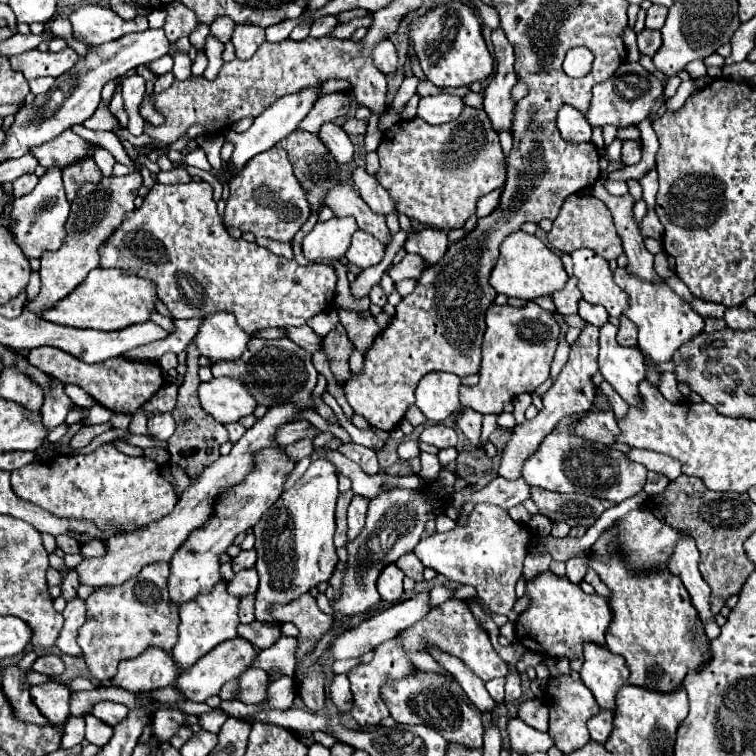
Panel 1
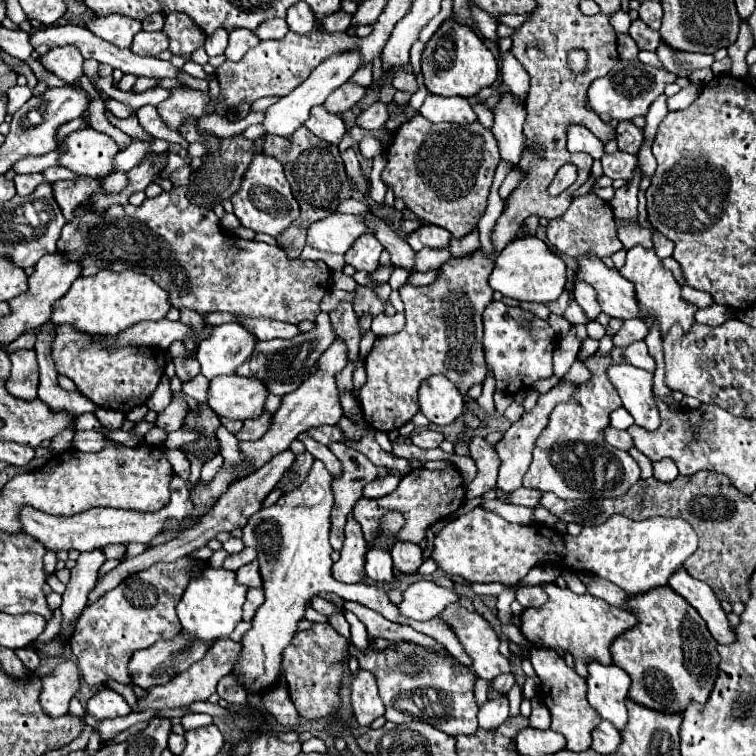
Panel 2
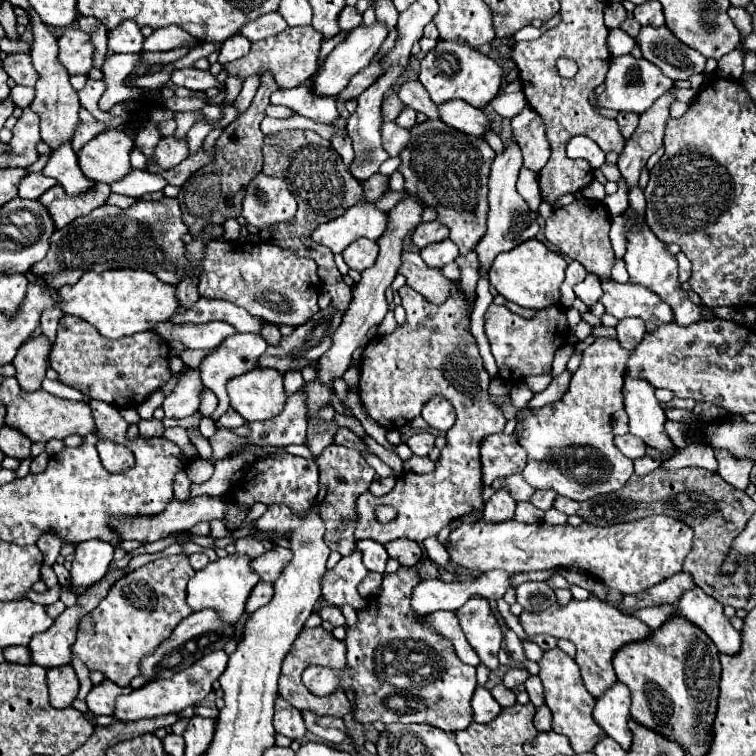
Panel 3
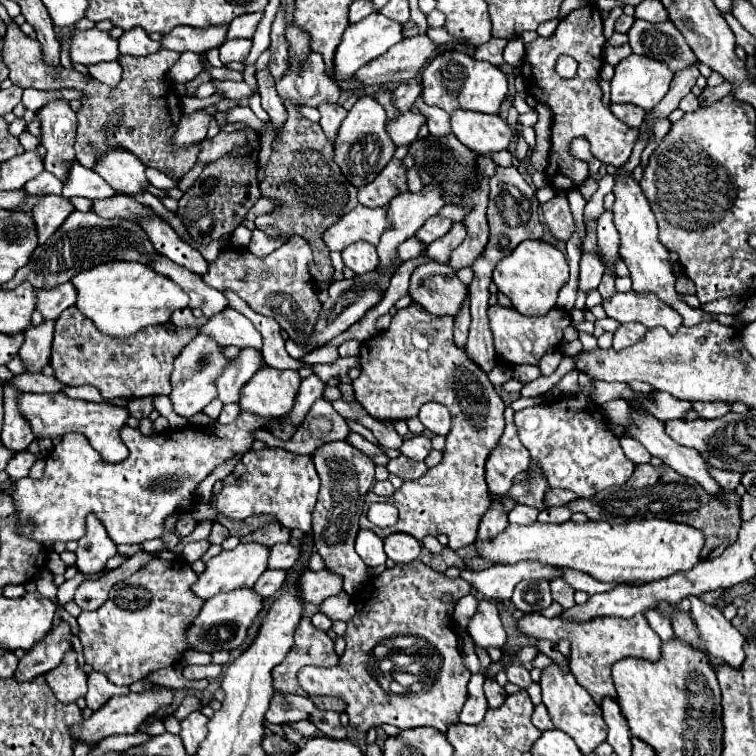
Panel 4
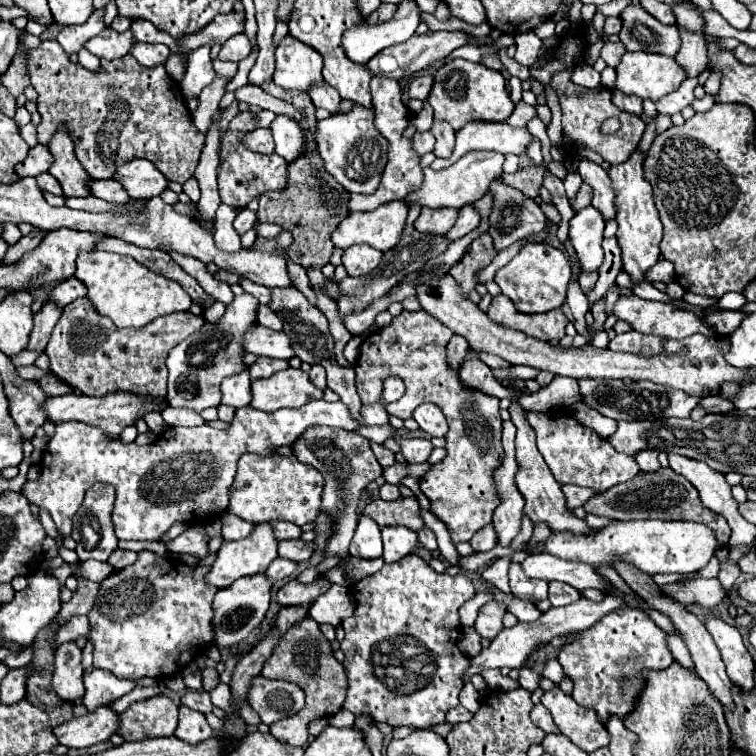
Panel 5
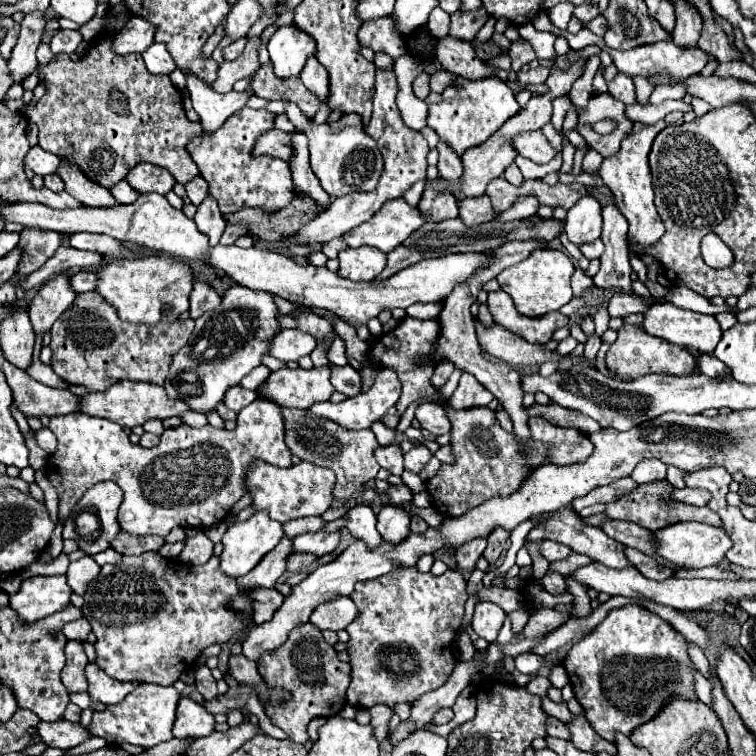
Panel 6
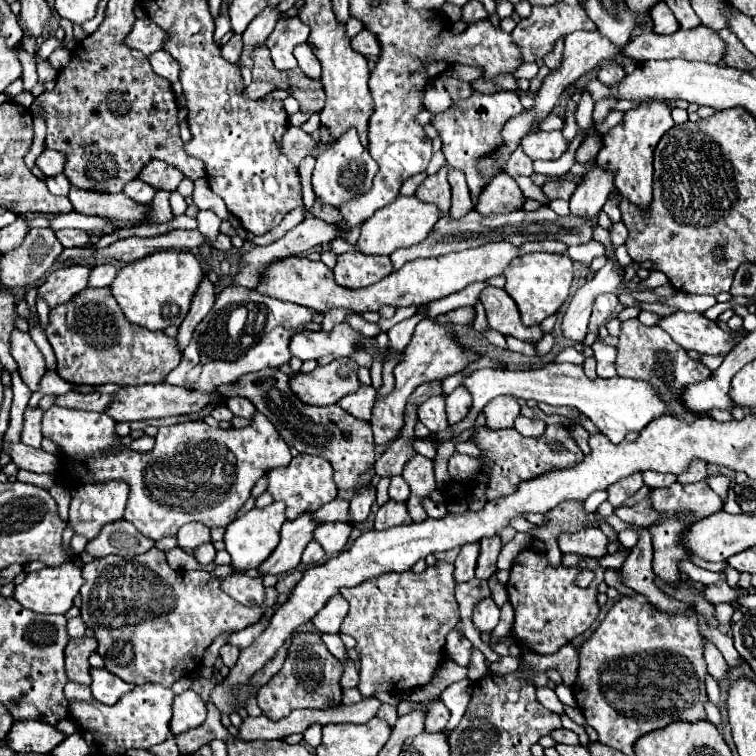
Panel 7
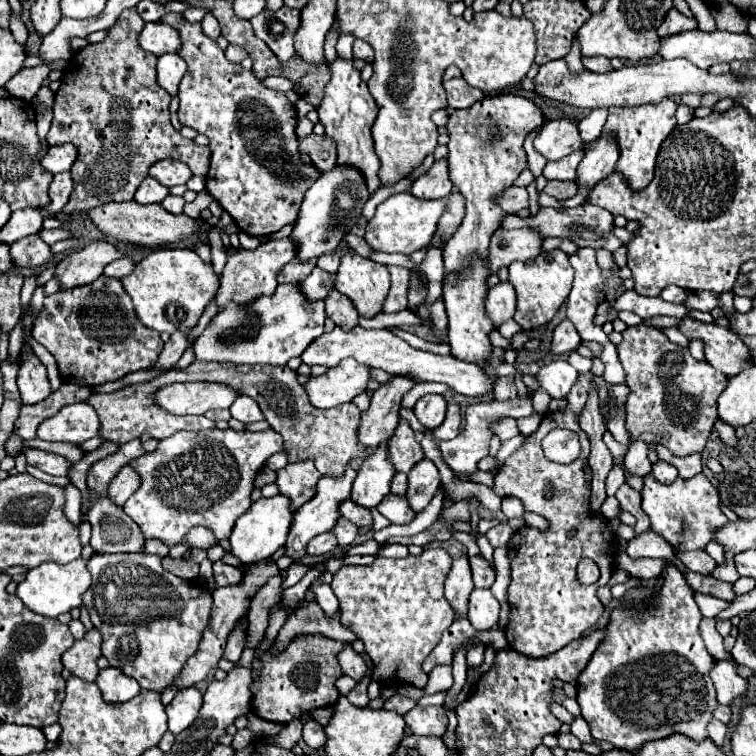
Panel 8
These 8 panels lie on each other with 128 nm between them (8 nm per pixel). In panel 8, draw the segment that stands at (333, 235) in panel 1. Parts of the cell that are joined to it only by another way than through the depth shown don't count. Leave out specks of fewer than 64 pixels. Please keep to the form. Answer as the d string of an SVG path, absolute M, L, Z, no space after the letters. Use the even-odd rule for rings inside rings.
M410 192L394 194L382 204L378 204L374 218L366 224L366 242L380 252L400 252L400 254L412 254L432 242L438 218L442 216L444 208L448 204L448 198L438 200L420 200L412 196Z

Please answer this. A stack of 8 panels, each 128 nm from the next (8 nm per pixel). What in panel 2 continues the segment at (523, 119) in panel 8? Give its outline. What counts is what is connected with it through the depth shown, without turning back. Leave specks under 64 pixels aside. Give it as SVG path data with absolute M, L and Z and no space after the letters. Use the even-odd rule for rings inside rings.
M448 20L426 42L422 52L422 74L430 94L470 98L476 96L482 88L494 84L498 78L498 62L468 26L460 26L454 20Z

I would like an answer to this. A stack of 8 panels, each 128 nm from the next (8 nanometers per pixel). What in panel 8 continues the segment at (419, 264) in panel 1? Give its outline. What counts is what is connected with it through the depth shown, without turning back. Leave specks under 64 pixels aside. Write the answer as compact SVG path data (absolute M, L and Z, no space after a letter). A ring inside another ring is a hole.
M512 186L512 188L508 188L508 192L504 192L504 196L500 196L498 200L500 200L500 204L504 204L504 208L506 208L508 214L516 214L516 212L522 210L522 208L530 208L526 188Z

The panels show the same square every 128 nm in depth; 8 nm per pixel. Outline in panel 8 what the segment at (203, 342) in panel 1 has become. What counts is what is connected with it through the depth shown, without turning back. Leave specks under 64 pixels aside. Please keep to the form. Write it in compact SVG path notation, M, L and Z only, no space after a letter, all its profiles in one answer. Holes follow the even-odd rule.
M238 396L236 402L230 406L230 412L232 412L232 418L240 420L242 424L252 424L252 422L264 420L264 414L262 414L258 402L252 400L250 396Z

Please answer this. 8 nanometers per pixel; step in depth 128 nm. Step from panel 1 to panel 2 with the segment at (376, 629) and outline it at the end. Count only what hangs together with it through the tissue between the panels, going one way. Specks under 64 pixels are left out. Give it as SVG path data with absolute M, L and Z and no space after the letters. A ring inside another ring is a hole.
M418 580L404 592L404 600L398 608L408 618L430 620L454 602L458 602L458 594L454 590L442 588L432 580Z

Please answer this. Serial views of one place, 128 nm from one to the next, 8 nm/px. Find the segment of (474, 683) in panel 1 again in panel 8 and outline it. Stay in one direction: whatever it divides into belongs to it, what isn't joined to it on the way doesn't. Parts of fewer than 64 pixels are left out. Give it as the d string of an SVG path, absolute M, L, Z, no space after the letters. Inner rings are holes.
M222 560L220 562L214 562L214 578L216 578L216 586L222 588L222 586L234 586L242 580L242 572L234 566L228 566L224 564Z

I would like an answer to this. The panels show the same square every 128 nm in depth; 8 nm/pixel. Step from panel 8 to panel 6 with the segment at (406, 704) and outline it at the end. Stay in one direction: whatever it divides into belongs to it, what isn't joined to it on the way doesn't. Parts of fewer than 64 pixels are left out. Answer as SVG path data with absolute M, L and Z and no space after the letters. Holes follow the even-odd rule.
M380 704L380 706L372 706L370 708L370 714L372 714L372 728L376 732L376 738L378 740L384 740L388 736L388 722L392 718L392 708L388 708L386 704Z

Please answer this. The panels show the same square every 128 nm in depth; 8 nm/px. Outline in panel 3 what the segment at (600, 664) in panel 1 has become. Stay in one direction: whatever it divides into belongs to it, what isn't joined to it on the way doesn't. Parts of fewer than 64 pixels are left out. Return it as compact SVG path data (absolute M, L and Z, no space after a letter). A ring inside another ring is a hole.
M616 682L604 696L596 700L594 708L596 722L604 728L604 732L614 738L624 750L630 748L632 732L628 728L630 720L630 694L624 684Z

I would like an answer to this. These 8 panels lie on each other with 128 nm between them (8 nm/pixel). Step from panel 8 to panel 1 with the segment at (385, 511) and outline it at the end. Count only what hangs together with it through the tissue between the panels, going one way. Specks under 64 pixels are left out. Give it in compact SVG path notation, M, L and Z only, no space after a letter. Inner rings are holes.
M408 552L408 554L400 556L400 558L396 560L396 566L398 566L398 568L400 568L408 578L412 578L414 582L422 582L422 580L424 580L424 578L422 578L424 564L416 558L414 552Z

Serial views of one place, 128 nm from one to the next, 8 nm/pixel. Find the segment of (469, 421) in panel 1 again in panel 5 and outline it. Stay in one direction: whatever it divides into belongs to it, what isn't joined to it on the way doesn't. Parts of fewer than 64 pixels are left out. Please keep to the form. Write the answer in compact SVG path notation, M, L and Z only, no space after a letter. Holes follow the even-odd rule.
M510 420L504 422L504 432L502 432L502 446L504 446L504 460L500 468L494 472L494 480L500 492L500 506L494 512L494 530L498 538L498 546L508 546L510 540L520 532L522 516L524 516L524 498L520 496L514 476L516 476L516 456L514 456L514 436L516 428Z

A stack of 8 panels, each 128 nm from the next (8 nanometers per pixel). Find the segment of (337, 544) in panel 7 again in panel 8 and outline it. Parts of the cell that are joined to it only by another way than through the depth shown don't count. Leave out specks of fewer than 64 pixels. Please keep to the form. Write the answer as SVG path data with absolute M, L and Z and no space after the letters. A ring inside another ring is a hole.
M340 518L340 520L336 522L336 528L332 528L332 532L336 534L338 544L346 548L346 546L350 546L350 544L354 542L354 538L358 536L358 526L356 526L354 522L346 520L346 518Z

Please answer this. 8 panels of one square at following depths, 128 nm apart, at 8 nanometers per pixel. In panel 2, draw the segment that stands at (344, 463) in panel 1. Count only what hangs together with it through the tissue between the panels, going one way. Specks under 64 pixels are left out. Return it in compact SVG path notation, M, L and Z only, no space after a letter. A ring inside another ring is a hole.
M386 474L386 476L382 476L382 478L376 478L376 480L372 480L370 484L366 484L364 496L366 496L366 498L386 496L386 494L390 494L390 492L396 490L398 482L400 482L400 480L398 480L396 476L390 476L390 474Z

